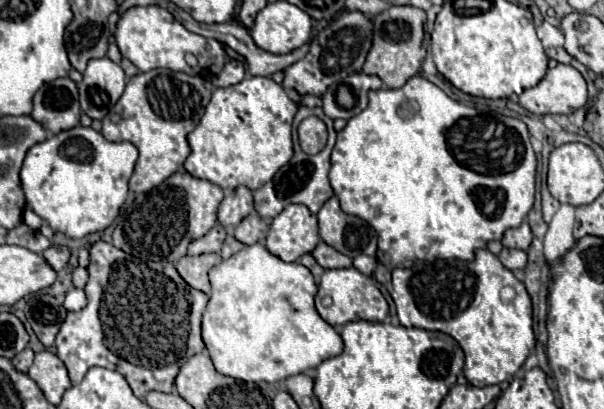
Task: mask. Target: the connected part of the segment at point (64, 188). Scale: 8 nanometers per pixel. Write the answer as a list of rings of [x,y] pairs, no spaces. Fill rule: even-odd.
[[[84,126],[64,130],[28,150],[20,172],[26,206],[44,218],[52,230],[70,238],[104,230],[114,222],[128,196],[128,180],[136,158],[138,150],[132,142],[108,142],[100,132]],[[72,146],[80,148],[76,156],[68,150]]]

